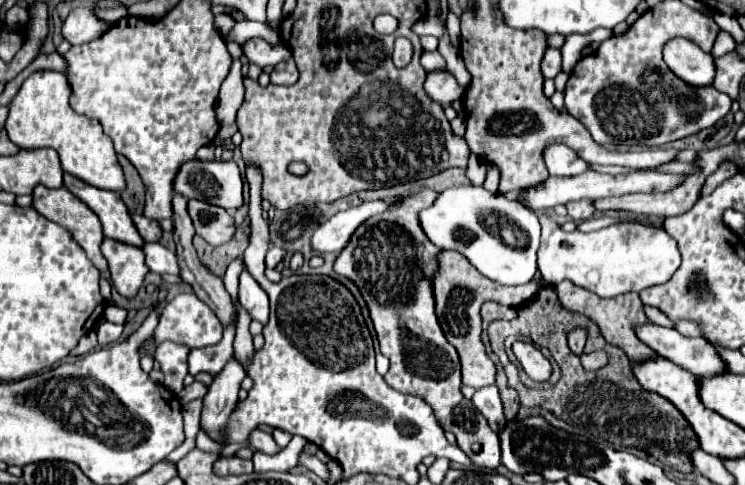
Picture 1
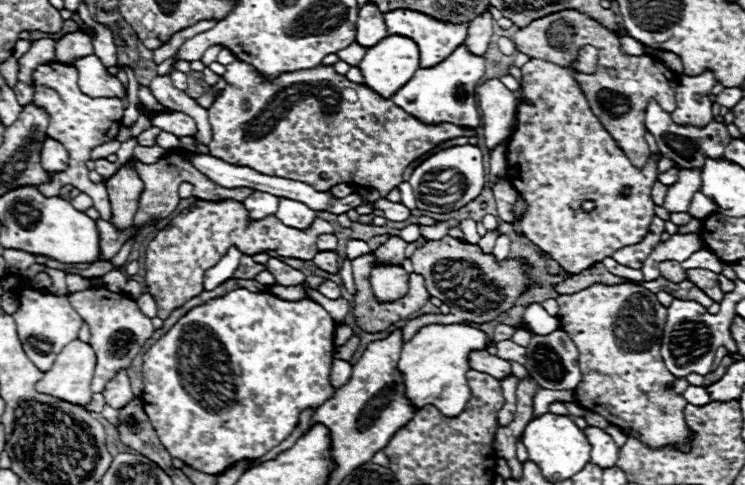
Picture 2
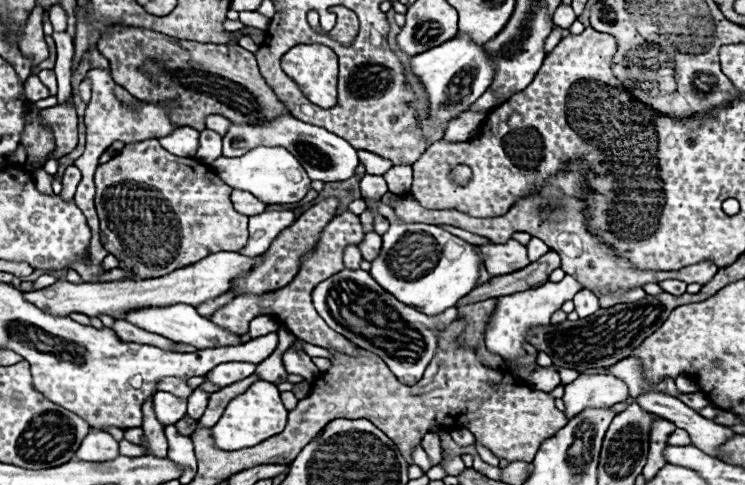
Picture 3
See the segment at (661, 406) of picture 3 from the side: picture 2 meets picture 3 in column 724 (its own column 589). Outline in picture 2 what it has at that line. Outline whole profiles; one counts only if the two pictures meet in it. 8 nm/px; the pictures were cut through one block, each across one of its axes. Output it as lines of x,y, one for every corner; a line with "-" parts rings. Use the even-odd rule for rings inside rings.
588,426
584,430
584,434
592,444
590,462
594,462
596,466
602,466
602,468
612,468
618,460
618,446
614,444
612,436
608,436
604,430
594,428
594,426

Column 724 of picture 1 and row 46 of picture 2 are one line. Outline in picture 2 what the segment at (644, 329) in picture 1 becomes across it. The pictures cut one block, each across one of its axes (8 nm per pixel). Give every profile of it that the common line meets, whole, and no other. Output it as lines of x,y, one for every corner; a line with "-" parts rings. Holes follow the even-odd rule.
372,2
364,4
360,8
360,16
356,20
356,42
360,46
370,48
386,36
388,36
388,32
386,32
386,24
384,24
384,14

